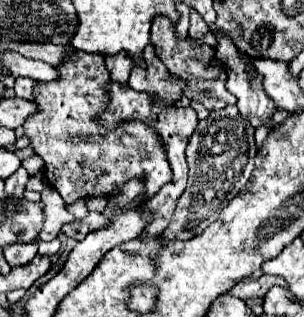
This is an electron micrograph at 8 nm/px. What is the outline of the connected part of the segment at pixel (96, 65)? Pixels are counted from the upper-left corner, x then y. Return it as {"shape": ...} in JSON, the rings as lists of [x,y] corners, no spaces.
{"shape":[[[75,52],[67,64],[59,66],[59,74],[61,80],[57,82],[39,82],[35,88],[39,112],[27,118],[23,126],[25,134],[31,138],[33,150],[45,162],[49,186],[61,194],[65,204],[75,204],[79,198],[111,198],[133,178],[145,182],[145,200],[149,200],[165,182],[171,182],[171,168],[157,134],[153,134],[149,156],[149,152],[145,154],[145,148],[139,148],[137,152],[133,144],[125,146],[121,136],[109,138],[109,132],[101,130],[97,124],[97,114],[109,104],[109,72],[101,54]]]}

